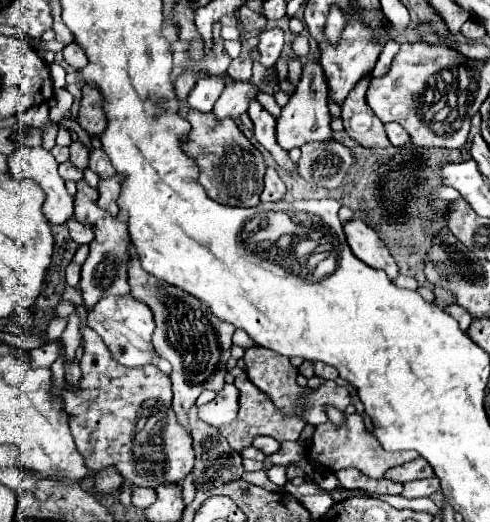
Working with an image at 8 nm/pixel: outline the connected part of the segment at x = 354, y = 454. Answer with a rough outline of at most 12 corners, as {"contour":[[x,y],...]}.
{"contour":[[359,413],[315,429],[309,459],[331,471],[357,467],[371,479],[413,461],[389,453]]}

